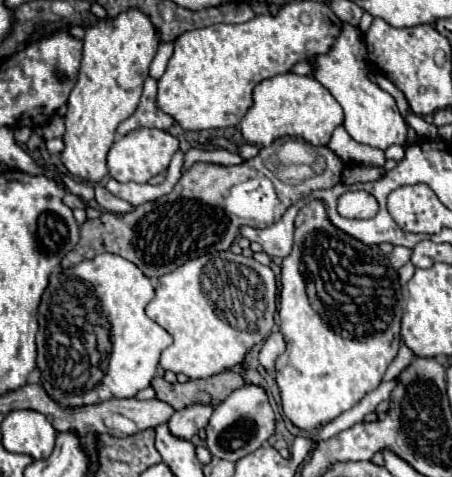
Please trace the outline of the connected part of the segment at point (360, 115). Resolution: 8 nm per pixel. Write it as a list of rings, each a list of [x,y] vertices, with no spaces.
[[[344,24],[332,50],[324,56],[318,56],[314,64],[316,64],[314,78],[322,86],[326,86],[328,92],[336,98],[336,102],[342,106],[344,118],[346,118],[344,128],[356,142],[368,144],[372,148],[380,148],[380,150],[386,150],[392,144],[406,142],[408,126],[396,108],[396,100],[388,92],[380,90],[378,84],[368,80],[366,44],[364,44],[364,34],[360,32],[360,28]]]

